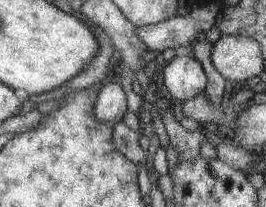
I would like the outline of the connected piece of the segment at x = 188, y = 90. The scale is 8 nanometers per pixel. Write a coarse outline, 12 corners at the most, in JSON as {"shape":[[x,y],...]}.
{"shape":[[175,57],[162,69],[164,87],[184,102],[205,90],[193,57]]}

